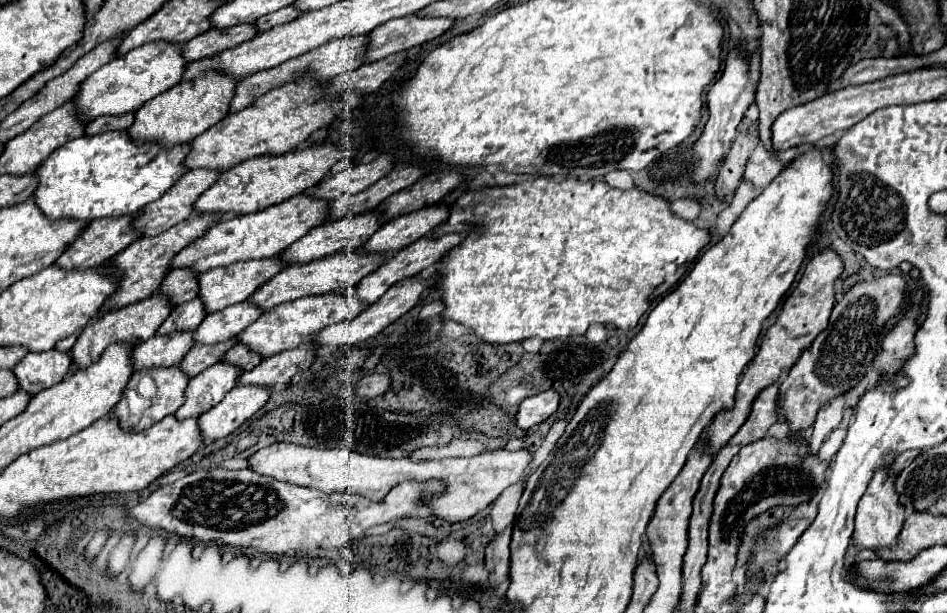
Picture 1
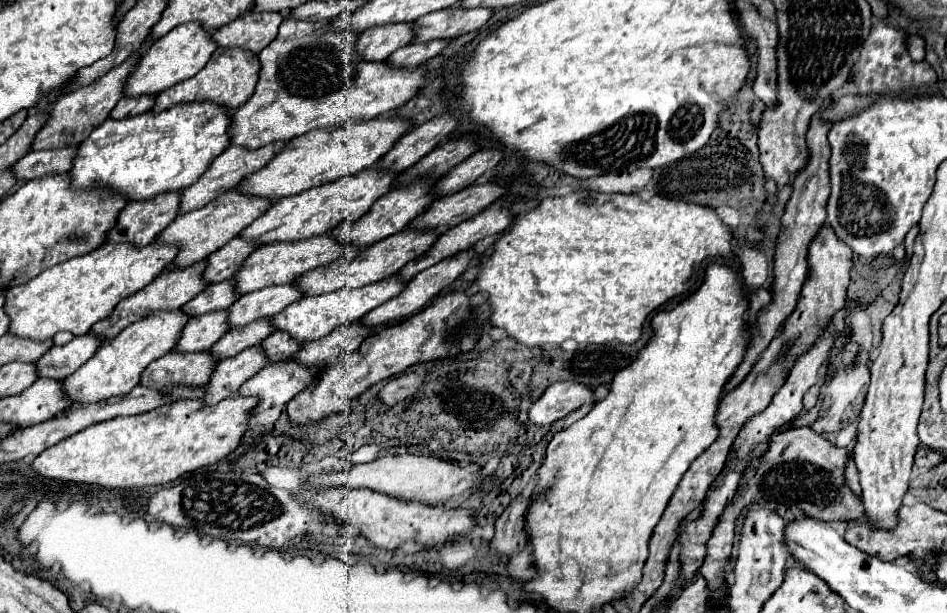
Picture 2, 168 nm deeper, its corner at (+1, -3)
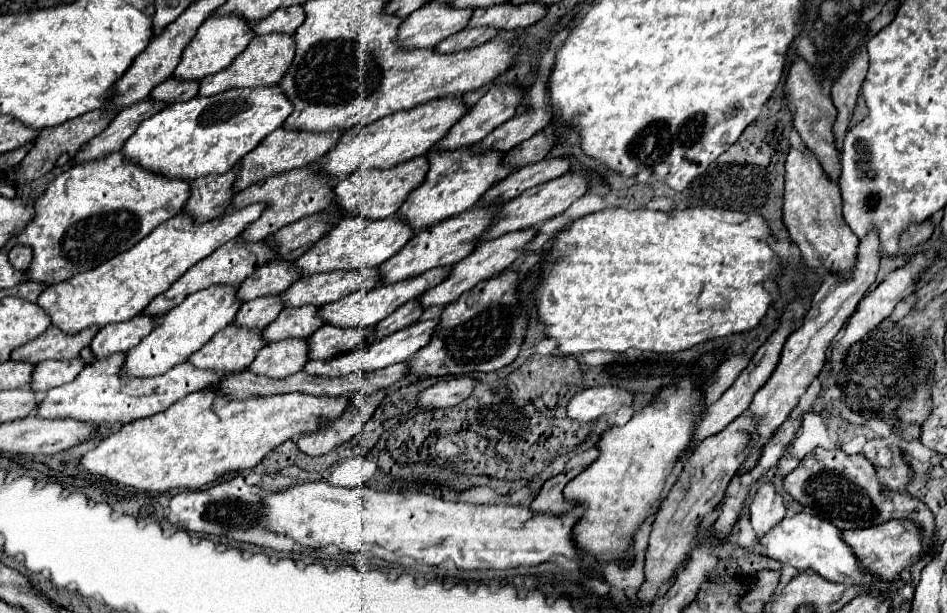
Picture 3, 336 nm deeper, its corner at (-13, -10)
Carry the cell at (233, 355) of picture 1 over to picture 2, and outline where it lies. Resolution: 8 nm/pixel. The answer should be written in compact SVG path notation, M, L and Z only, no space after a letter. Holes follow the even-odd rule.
M275 331L261 343L261 347L265 349L269 361L281 361L293 357L301 349L301 343L289 337L285 331Z

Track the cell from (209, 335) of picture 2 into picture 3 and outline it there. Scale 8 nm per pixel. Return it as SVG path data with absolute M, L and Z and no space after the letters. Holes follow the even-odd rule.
M265 296L265 298L249 300L249 302L241 304L241 310L237 310L233 324L243 330L263 328L263 326L271 324L277 318L277 314L283 310L283 306L279 302L281 302L279 296Z

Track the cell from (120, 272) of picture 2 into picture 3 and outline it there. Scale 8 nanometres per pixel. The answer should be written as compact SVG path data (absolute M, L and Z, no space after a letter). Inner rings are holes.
M251 204L241 210L233 210L225 216L195 226L189 216L177 214L171 220L159 224L149 236L137 242L127 252L113 256L97 268L77 274L75 278L53 284L41 292L37 306L41 306L51 318L51 326L61 328L65 334L79 334L85 328L117 324L137 316L155 296L165 292L175 280L179 280L191 266L213 254L219 246L233 240L247 224L261 216L265 206Z

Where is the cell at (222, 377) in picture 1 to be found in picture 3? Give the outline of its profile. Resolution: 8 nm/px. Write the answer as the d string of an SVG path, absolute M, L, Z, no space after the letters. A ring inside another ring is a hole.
M281 340L267 344L259 350L255 360L249 364L249 370L267 378L287 378L299 372L307 362L307 344L305 340Z

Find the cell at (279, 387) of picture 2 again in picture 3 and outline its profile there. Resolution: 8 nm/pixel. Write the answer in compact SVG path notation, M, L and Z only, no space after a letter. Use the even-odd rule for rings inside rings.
M433 318L433 320L421 320L417 324L411 324L379 342L373 342L365 348L359 348L359 350L351 350L347 354L339 354L335 358L329 358L329 360L311 360L307 362L307 366L303 368L307 374L311 376L327 376L327 378L337 378L337 376L345 376L345 374L351 374L351 372L373 372L373 370L379 370L379 368L387 368L391 364L397 364L397 362L407 362L421 346L425 346L435 330L435 326L439 324L439 318Z

